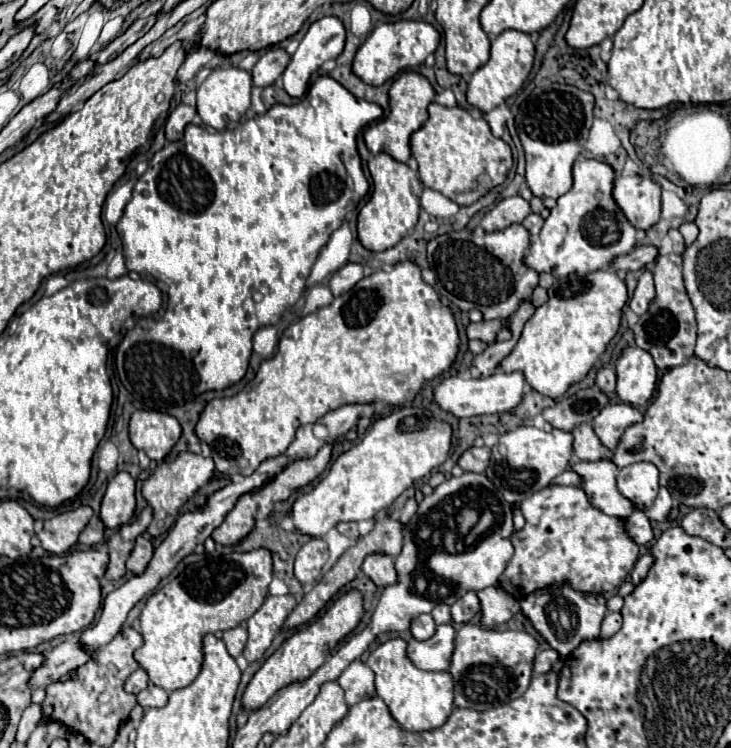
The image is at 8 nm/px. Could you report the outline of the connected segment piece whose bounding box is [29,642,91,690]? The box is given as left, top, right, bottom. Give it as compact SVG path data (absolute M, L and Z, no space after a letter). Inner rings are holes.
M63 642L59 646L55 646L43 660L43 664L31 674L29 680L29 688L37 690L37 688L47 688L49 684L61 680L69 670L85 664L91 658L91 654L87 654L79 642Z

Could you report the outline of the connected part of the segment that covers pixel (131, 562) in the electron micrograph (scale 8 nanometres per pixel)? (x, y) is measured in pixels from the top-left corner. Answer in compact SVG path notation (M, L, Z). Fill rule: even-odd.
M139 536L135 540L133 552L127 558L127 570L133 574L141 574L147 568L151 556L153 556L153 544L145 536Z

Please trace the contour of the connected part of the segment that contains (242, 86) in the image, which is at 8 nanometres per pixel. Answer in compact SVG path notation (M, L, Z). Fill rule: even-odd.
M229 66L229 68L215 68L205 80L203 84L197 88L197 112L201 116L201 120L207 126L213 126L215 130L223 130L227 126L227 122L231 120L239 120L249 104L251 104L251 74L247 70Z

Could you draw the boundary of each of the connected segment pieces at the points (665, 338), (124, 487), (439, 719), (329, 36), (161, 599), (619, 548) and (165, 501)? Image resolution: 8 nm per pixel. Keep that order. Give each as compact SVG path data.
M667 254L657 256L655 268L655 290L657 296L651 300L649 310L639 318L639 322L633 326L635 342L641 350L647 350L655 366L659 370L669 370L679 364L687 364L693 356L695 342L697 342L697 324L695 324L695 312L689 302L689 296L683 286L683 274L681 274L681 256L679 254Z
M117 472L105 490L101 502L101 520L105 528L119 528L135 512L135 480L127 472Z
M403 638L387 640L377 646L369 658L367 666L375 672L375 688L377 696L389 706L391 716L397 720L401 730L407 732L423 732L433 730L445 724L447 716L453 710L453 680L449 672L429 672L419 670L405 656L407 642Z
M325 16L317 22L311 24L309 32L305 34L305 38L301 40L297 52L291 56L291 62L289 66L285 68L283 72L283 86L285 86L285 92L293 98L303 98L305 92L307 92L307 86L309 86L309 78L315 70L319 70L319 66L325 62L325 60L331 60L331 58L337 58L341 52L343 52L343 46L345 46L345 28L343 28L343 22L335 16Z
M265 548L221 556L203 554L195 562L185 564L173 580L151 594L139 616L143 646L133 654L147 672L149 682L167 692L189 686L203 662L203 636L235 628L253 616L267 596L271 570L271 554Z
M549 486L523 500L521 512L525 526L511 534L515 554L499 578L499 586L517 600L563 582L585 594L613 592L631 574L639 558L639 548L627 536L623 520L593 508L581 488Z
M181 452L173 462L163 462L161 466L157 466L153 470L153 474L143 482L141 494L147 500L147 504L153 508L153 522L147 528L147 534L151 538L157 538L165 532L169 532L169 528L175 524L179 508L183 506L183 502L193 496L203 484L209 482L209 478L213 476L215 466L211 458L203 458L199 454L191 454L191 452Z

